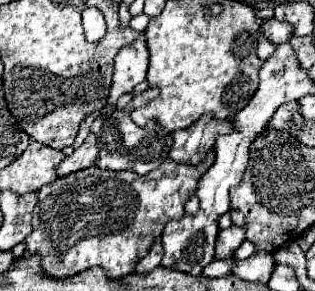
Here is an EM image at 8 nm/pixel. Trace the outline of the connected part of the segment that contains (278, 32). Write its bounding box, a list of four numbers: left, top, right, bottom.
[263,19,293,45]

